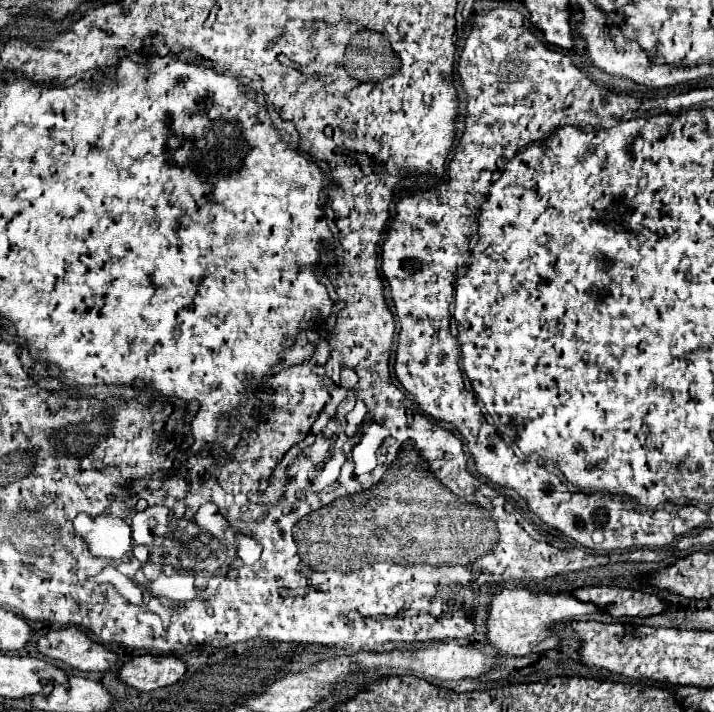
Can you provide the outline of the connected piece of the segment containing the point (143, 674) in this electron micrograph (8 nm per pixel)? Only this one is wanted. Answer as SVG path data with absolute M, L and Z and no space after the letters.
M141 655L125 663L119 675L139 691L153 691L177 683L185 675L185 663L175 655Z

